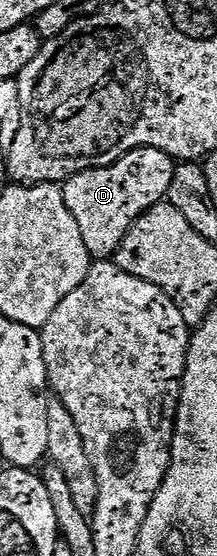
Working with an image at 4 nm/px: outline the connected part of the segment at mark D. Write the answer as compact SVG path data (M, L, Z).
M142 147L121 157L111 167L82 171L62 184L63 200L69 213L73 213L73 221L77 221L77 229L81 229L81 241L85 241L85 249L89 249L92 260L107 261L114 257L131 226L151 207L166 200L176 166L176 160L161 149Z

